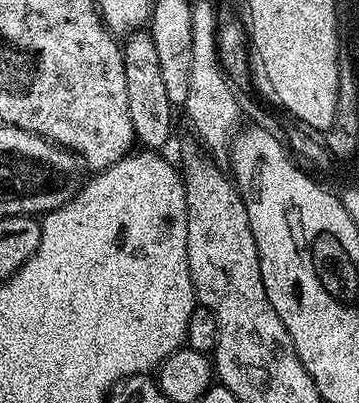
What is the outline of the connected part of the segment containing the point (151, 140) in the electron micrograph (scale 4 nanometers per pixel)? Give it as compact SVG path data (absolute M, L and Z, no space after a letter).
M135 32L122 43L121 49L125 64L125 92L129 96L129 120L133 120L138 145L148 151L159 152L155 150L161 149L171 138L171 125L175 118L171 115L173 107L169 96L165 96L157 48L153 48L150 33Z

